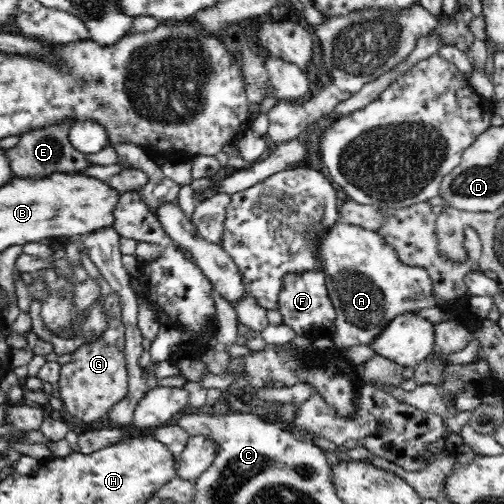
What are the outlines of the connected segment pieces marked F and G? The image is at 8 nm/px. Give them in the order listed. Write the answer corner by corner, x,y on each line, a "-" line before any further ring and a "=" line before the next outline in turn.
324,270
286,275
279,294
278,308
284,317
284,325
295,335
307,338
311,343
320,338
333,340
336,334
337,313
329,297
=
115,290
104,297
102,307
107,315
106,329
97,340
82,344
76,351
70,353
71,362
60,366
60,380
58,380
65,409
78,420
96,424
106,414
106,410
110,410
110,406
114,406
118,400
122,400
128,394
128,384
130,384
122,305

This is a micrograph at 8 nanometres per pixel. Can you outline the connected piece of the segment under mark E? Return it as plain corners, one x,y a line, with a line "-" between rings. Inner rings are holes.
62,118
58,124
48,124
26,132
14,147
7,150
11,167
18,179
43,179
52,176
52,173
82,173
88,172
93,164
86,159
86,154
76,150
69,141
69,128
74,120

